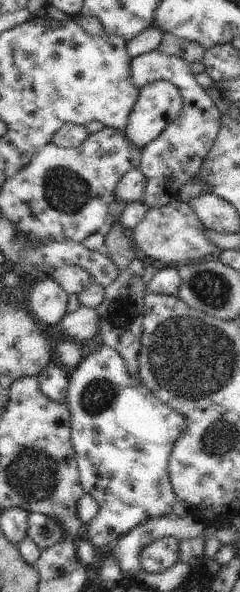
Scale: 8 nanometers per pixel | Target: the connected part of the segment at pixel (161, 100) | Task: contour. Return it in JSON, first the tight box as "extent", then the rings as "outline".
{"extent":[123,80,183,150],"outline":[[[166,80],[149,83],[139,89],[139,95],[129,115],[129,124],[123,129],[123,134],[134,148],[143,150],[181,115],[182,110],[183,99],[178,87]]]}

